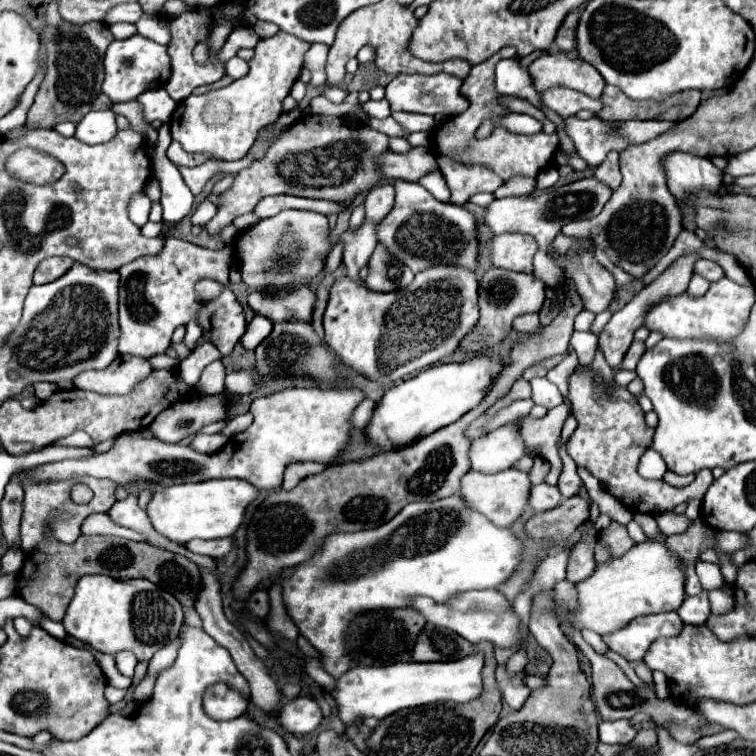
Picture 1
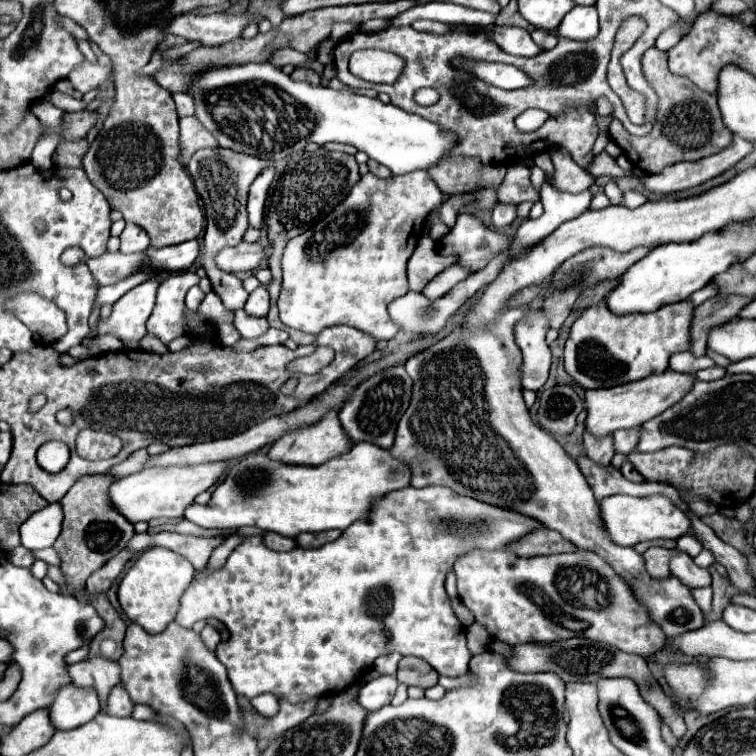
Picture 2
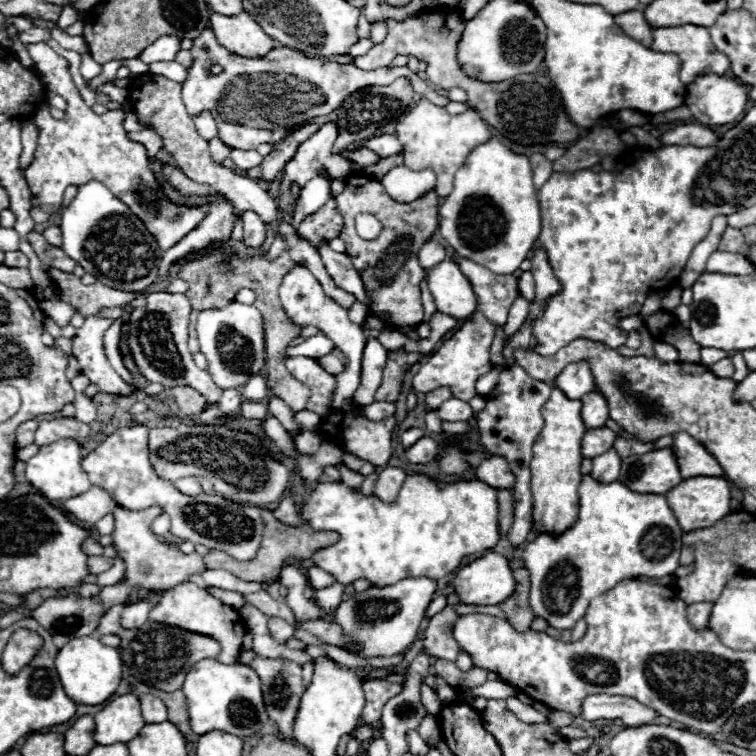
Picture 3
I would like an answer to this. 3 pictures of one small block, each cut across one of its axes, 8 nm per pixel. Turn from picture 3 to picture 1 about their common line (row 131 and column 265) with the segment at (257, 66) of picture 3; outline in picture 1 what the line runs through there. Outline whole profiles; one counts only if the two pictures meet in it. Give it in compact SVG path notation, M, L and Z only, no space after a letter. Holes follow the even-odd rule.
M282 210L272 218L260 220L256 226L238 234L236 258L240 264L242 282L260 292L280 292L310 284L324 268L324 258L332 250L330 228L324 214L308 210Z

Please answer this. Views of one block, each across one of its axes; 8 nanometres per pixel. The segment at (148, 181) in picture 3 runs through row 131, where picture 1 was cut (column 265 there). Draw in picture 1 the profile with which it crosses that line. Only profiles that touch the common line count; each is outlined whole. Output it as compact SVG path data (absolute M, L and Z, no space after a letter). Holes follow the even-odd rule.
M282 30L272 38L260 40L256 44L256 56L250 60L250 72L244 78L202 96L188 96L178 104L170 118L172 140L180 142L182 148L190 152L228 156L228 160L244 158L254 144L256 132L278 120L282 100L288 96L302 70L302 56L308 46L310 44L298 40L296 36L284 34Z

